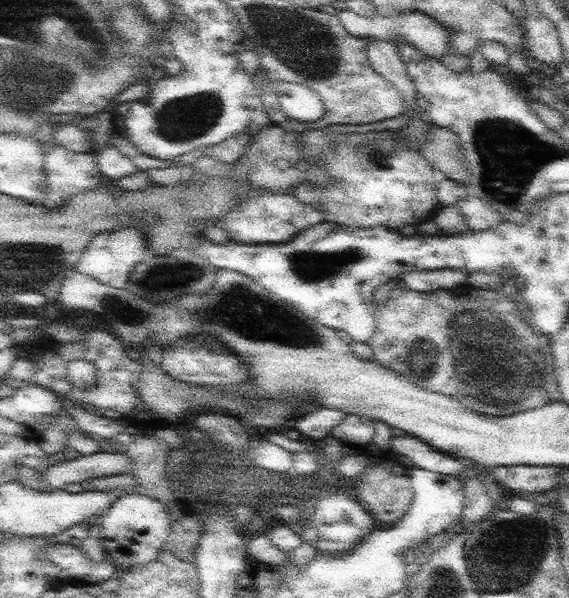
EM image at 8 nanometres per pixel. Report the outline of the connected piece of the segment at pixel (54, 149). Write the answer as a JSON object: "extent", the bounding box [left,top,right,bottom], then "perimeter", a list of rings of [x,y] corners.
{"extent":[43,143,104,210],"perimeter":[[[51,143],[45,153],[45,173],[47,176],[47,195],[43,205],[50,210],[59,207],[72,197],[96,188],[104,182],[104,174],[100,170],[95,152],[76,152],[58,143]]]}

